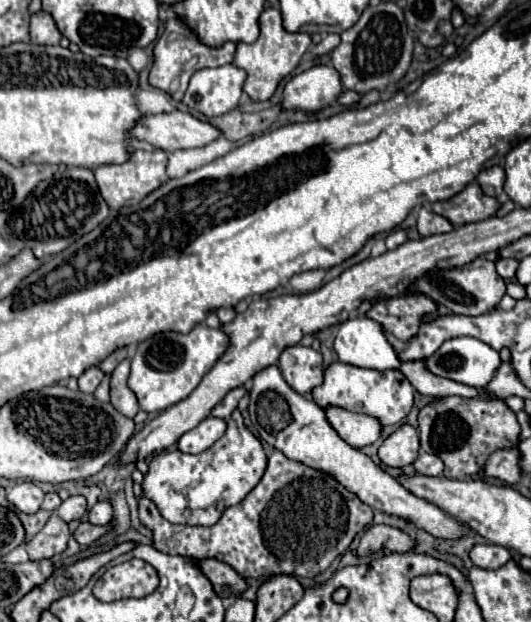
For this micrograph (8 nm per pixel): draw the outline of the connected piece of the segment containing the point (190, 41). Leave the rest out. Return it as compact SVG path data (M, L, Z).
M174 16L172 20L166 22L164 34L158 38L158 42L154 46L154 64L150 68L148 82L150 82L150 86L164 90L176 102L180 102L182 96L184 96L184 92L186 92L186 88L188 88L188 80L190 80L190 76L196 70L216 68L216 66L230 64L232 58L234 58L234 50L236 50L236 44L234 42L224 42L218 48L212 48L212 46L202 44L200 38L196 36L196 32L192 32L182 18Z

